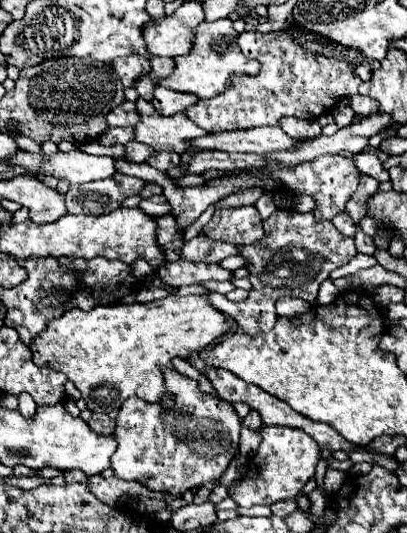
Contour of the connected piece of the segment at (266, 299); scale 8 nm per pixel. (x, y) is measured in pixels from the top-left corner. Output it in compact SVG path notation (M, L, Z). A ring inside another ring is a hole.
M276 210L262 224L264 224L264 238L262 240L258 240L256 244L250 244L250 246L238 246L238 254L242 258L246 258L246 270L250 272L248 274L248 280L252 282L250 296L244 302L228 302L226 296L222 298L222 294L218 294L218 292L206 292L204 296L222 314L224 312L234 312L236 324L240 324L244 330L262 330L264 332L264 330L270 330L274 326L276 302L278 302L280 296L302 298L312 304L316 300L320 284L330 276L330 272L340 268L340 266L346 266L356 256L356 246L354 246L354 238L348 238L342 232L338 232L332 222L328 222L328 220L318 222L314 218L314 212L302 214L302 212L296 212L296 210L294 212Z

